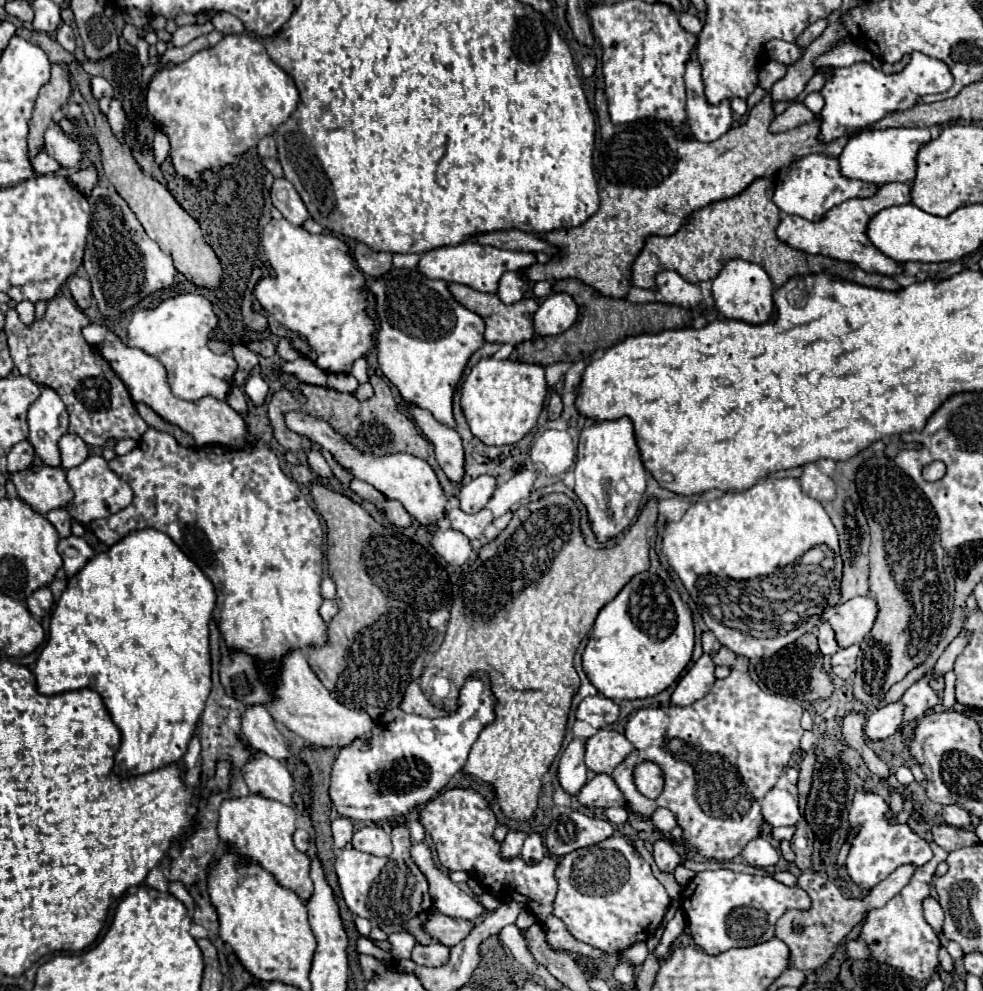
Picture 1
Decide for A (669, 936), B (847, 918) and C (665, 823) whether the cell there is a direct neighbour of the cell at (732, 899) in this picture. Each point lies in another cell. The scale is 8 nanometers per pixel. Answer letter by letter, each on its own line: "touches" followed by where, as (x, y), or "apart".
A: touches (685, 916)
B: touches (795, 908)
C: apart

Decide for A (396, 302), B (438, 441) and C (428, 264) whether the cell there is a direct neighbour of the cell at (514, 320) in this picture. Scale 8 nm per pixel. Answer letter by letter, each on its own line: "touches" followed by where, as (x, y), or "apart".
A: touches (468, 309)
B: apart
C: touches (472, 287)

